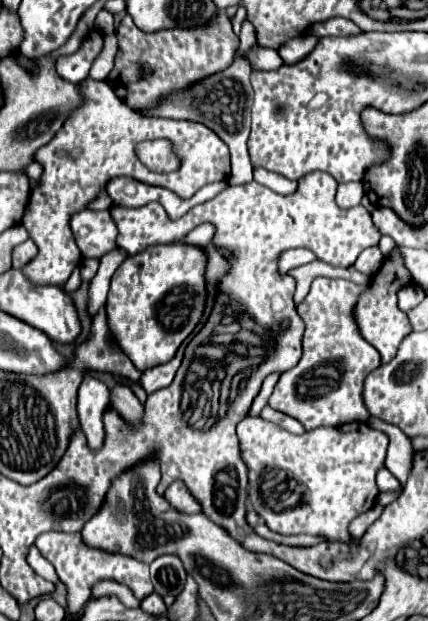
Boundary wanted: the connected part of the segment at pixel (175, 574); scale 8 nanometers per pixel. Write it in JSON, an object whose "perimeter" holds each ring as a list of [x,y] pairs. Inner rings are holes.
{"perimeter":[[[164,554],[150,564],[150,574],[154,582],[154,592],[160,596],[178,596],[186,584],[186,570],[178,556]]]}

